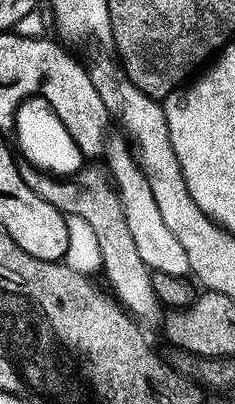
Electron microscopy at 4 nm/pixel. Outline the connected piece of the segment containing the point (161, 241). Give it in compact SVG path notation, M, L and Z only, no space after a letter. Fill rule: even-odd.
M112 139L105 152L106 167L114 183L115 191L121 198L121 206L125 210L125 222L129 222L129 231L133 234L133 242L137 245L137 254L141 254L145 266L152 272L161 271L162 274L171 274L186 277L191 272L189 257L181 242L165 226L161 219L161 210L157 210L157 202L153 198L153 190L149 190L149 182L145 182L143 170L135 159L134 151L129 147L126 139Z

